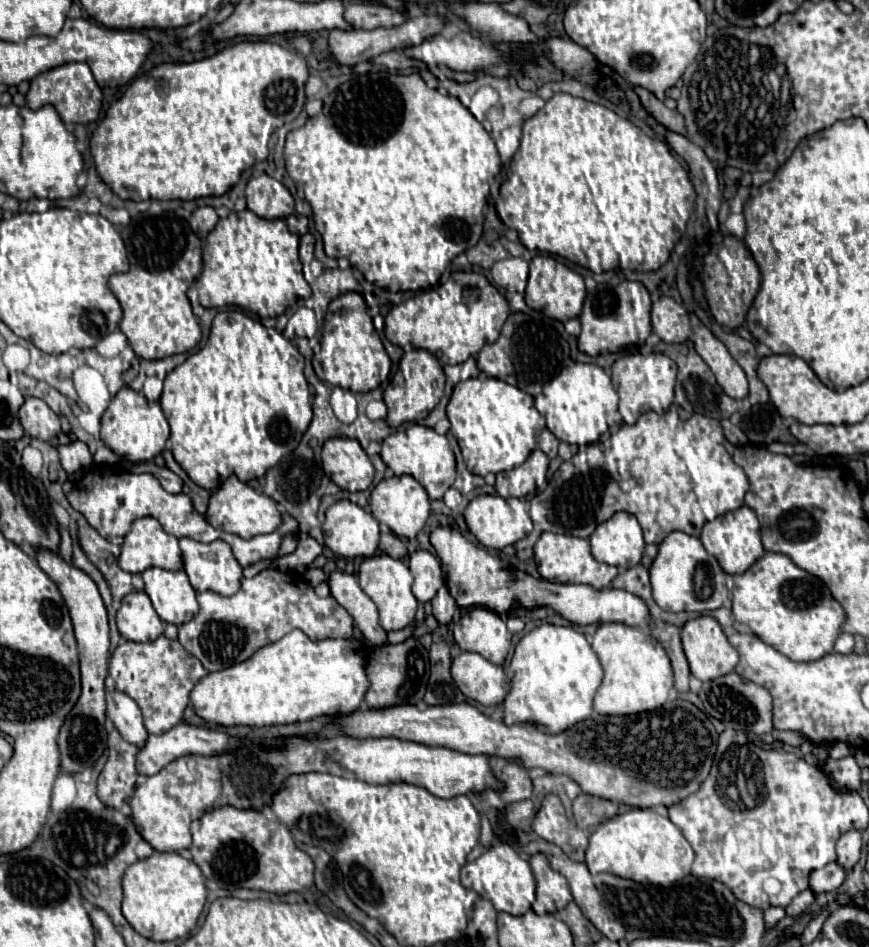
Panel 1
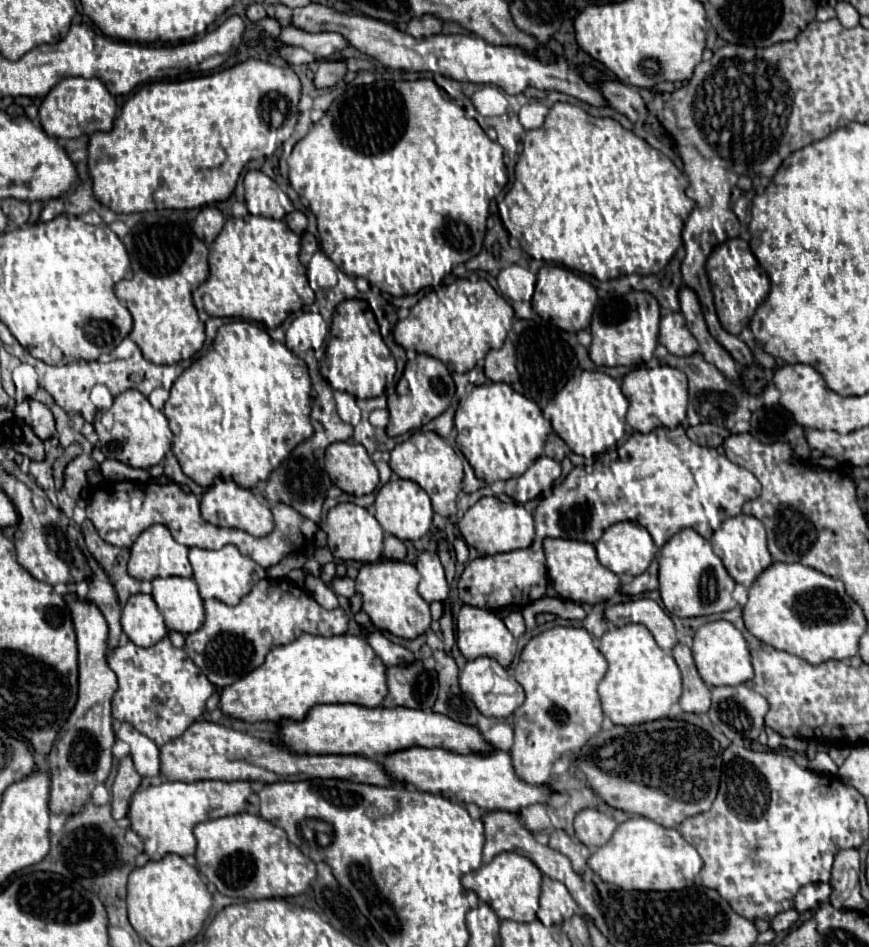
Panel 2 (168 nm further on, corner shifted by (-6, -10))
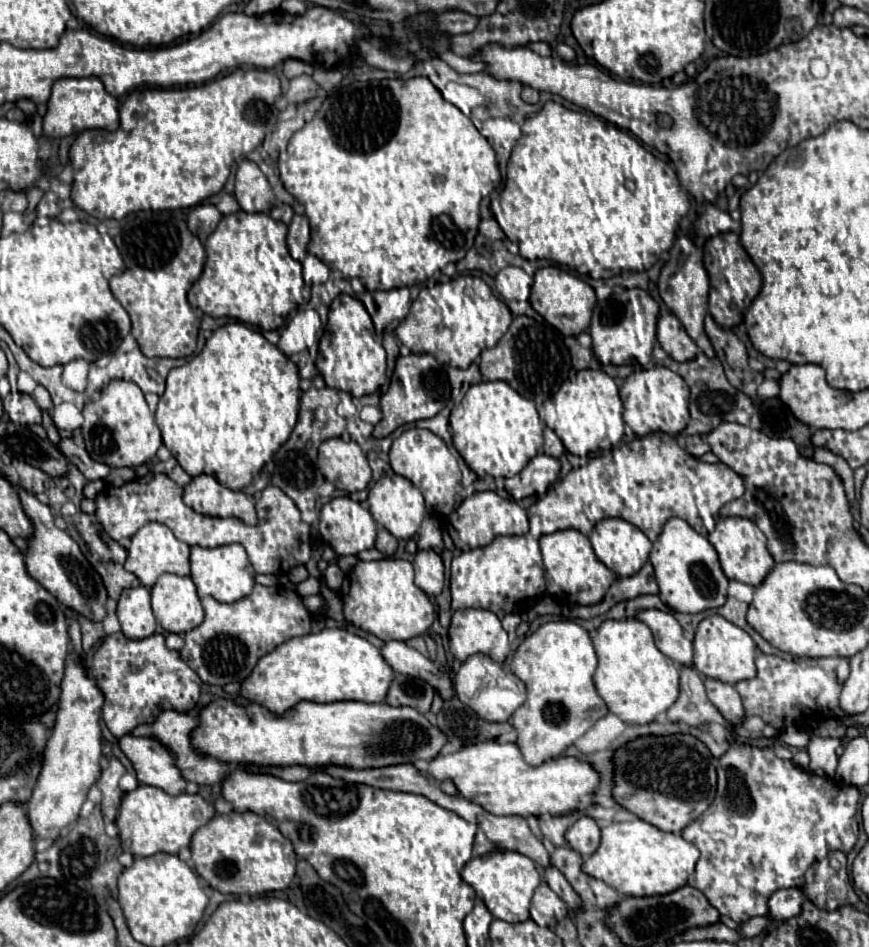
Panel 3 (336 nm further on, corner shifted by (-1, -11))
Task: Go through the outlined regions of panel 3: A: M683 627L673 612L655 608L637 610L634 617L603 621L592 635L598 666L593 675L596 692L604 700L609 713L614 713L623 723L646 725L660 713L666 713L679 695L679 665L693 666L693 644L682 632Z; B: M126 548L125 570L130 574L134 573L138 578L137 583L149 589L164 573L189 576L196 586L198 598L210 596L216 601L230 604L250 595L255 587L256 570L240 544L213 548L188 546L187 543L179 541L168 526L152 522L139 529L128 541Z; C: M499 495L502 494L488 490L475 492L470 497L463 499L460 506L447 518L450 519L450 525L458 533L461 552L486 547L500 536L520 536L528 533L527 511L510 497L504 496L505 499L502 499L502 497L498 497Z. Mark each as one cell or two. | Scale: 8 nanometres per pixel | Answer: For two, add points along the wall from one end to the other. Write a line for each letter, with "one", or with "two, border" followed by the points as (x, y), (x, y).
A: two, border (633, 617), (640, 620), (649, 629), (655, 646), (678, 665)
B: two, border (191, 546), (188, 558), (190, 565), (189, 576)
C: one

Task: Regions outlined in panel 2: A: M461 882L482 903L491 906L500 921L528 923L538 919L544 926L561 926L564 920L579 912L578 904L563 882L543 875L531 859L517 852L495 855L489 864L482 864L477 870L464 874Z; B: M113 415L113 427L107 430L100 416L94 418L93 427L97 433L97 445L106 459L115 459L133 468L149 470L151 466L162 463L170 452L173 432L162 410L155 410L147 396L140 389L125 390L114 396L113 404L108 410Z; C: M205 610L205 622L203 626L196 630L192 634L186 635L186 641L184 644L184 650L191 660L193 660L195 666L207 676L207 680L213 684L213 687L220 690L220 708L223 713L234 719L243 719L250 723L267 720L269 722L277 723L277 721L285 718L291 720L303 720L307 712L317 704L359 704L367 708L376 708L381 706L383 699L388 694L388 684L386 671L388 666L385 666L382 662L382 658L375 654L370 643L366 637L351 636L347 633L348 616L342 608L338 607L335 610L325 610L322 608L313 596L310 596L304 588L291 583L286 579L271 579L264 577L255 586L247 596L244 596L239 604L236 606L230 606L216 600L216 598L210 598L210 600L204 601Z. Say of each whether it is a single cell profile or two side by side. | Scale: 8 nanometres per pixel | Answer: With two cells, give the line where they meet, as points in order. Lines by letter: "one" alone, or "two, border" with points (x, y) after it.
A: two, border (543, 875), (539, 897), (536, 918)
B: one
C: two, border (346, 633), (330, 636), (303, 633), (293, 641), (275, 646), (261, 665), (219, 689)

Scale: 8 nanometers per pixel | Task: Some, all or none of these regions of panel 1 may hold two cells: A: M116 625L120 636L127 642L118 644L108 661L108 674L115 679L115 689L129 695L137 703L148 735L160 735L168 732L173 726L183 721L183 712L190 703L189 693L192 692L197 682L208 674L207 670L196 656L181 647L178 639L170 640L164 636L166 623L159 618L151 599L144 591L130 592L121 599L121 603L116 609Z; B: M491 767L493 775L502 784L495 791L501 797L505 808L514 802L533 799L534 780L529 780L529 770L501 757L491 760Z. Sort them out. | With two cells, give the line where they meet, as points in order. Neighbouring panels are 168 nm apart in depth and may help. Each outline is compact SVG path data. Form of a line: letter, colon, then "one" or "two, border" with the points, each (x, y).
A: two, border (163, 635), (161, 634), (151, 641), (144, 642), (126, 640)
B: one

